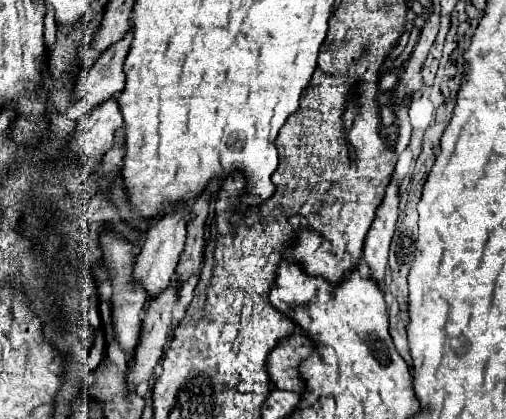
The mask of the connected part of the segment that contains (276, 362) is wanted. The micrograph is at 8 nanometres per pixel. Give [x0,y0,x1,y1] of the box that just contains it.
[266,334,312,392]

